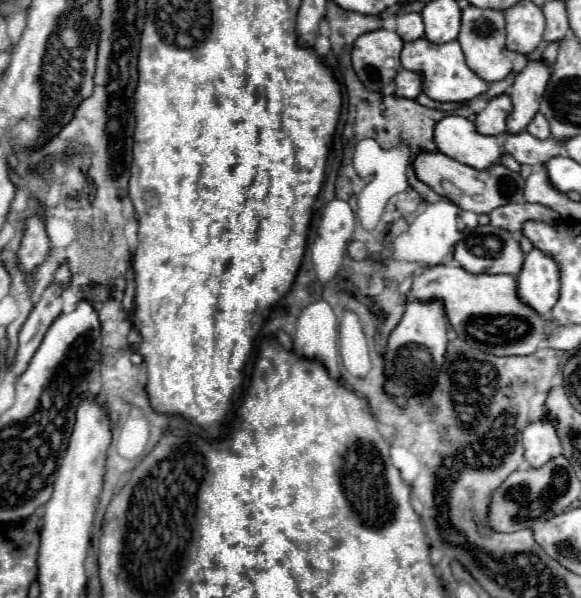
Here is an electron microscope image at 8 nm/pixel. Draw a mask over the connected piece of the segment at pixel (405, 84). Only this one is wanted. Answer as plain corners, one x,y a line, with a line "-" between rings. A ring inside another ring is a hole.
400,69
396,79
394,79
394,85
396,85
394,95
404,97
404,99
416,99
422,91
422,77
418,73

